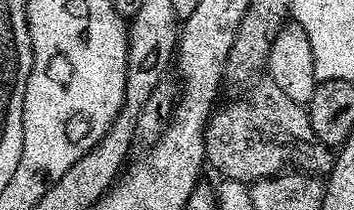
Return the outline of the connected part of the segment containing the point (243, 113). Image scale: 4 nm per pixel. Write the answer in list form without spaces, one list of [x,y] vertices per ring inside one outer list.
[[[255,80],[246,87],[240,98],[227,102],[212,113],[207,120],[207,129],[203,131],[205,144],[205,162],[224,179],[232,182],[250,184],[263,178],[274,178],[294,168],[308,176],[326,176],[335,167],[336,155],[317,140],[313,124],[309,124],[305,106],[295,103],[272,80]]]

